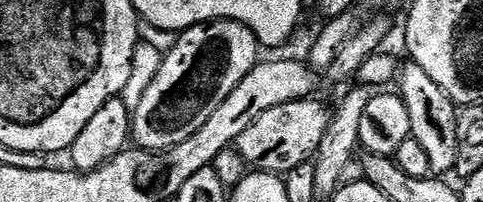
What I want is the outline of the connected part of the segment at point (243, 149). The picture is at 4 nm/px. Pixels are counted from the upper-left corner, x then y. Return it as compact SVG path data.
M318 98L298 99L285 105L277 105L241 133L237 149L247 162L248 168L262 169L272 173L290 173L297 167L304 166L319 150L325 137L332 116L318 103Z

